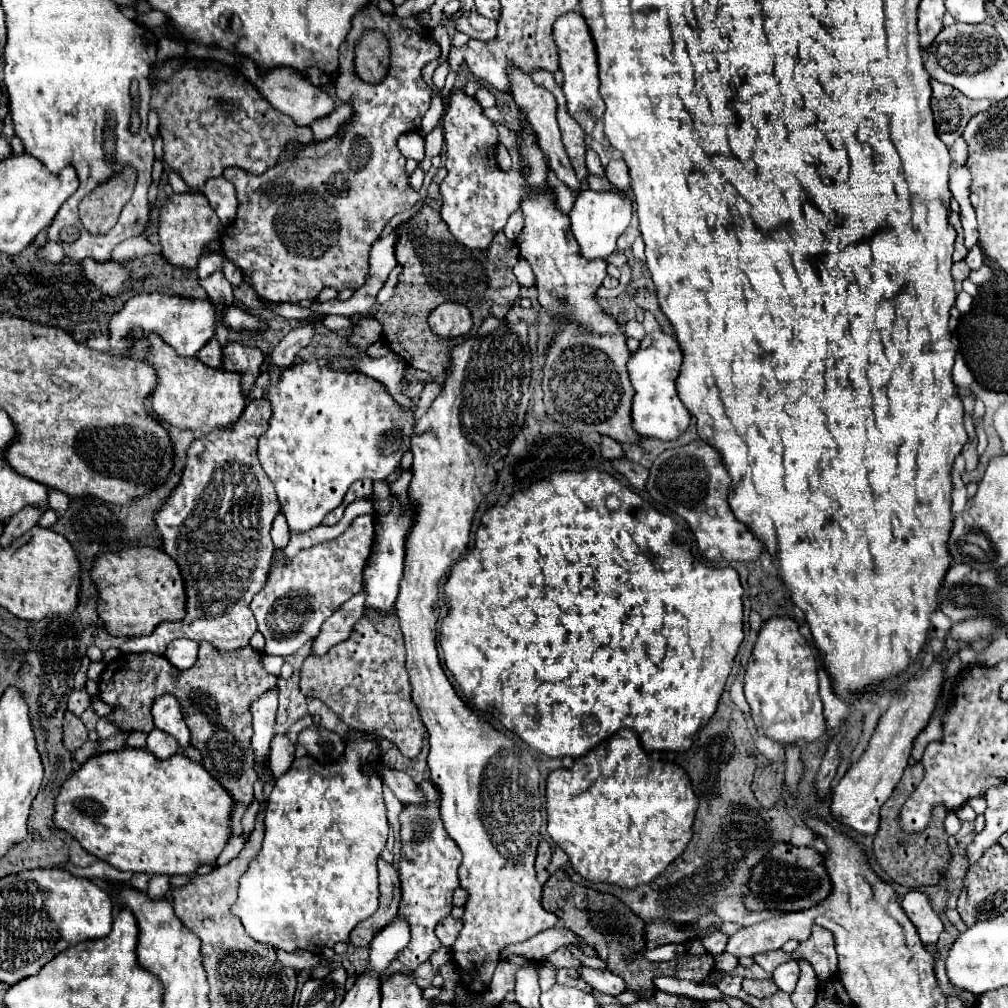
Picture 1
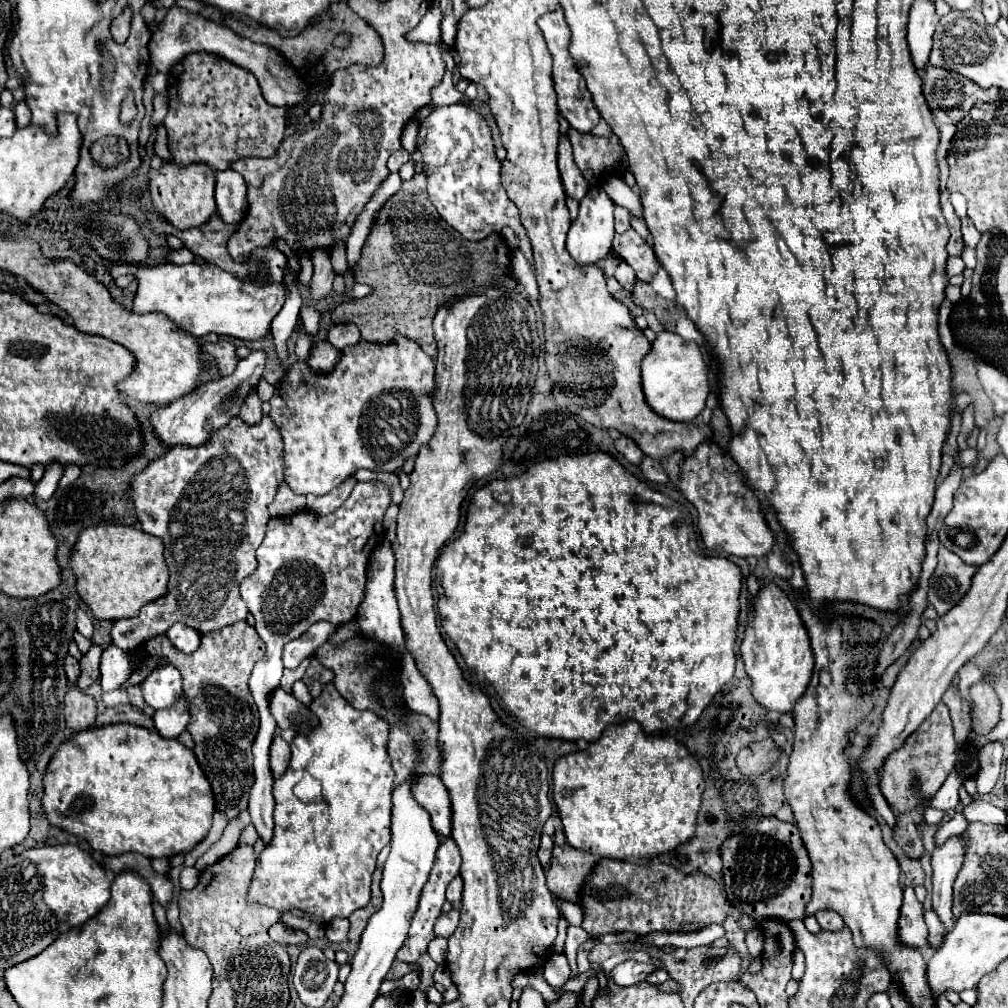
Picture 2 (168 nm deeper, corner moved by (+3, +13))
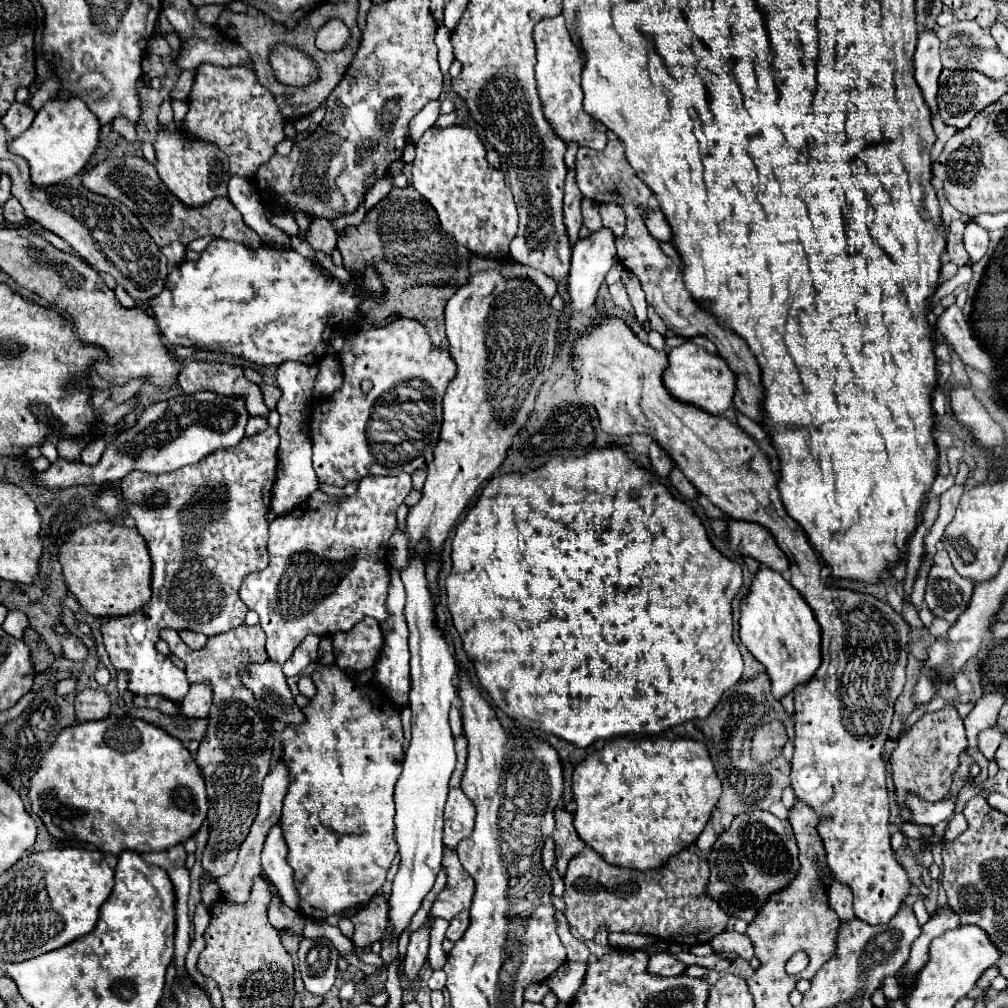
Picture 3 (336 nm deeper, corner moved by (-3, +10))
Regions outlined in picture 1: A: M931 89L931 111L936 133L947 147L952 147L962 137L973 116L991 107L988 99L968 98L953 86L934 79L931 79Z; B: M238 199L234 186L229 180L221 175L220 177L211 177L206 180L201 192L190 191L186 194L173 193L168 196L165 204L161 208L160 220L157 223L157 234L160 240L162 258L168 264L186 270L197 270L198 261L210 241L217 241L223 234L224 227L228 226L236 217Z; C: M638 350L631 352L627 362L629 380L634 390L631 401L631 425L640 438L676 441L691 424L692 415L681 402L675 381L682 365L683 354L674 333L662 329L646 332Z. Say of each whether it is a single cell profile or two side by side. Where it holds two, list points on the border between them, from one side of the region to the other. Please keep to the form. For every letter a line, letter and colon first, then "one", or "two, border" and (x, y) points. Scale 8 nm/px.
A: one
B: two, border (200, 193), (206, 198), (209, 206), (225, 226)
C: one

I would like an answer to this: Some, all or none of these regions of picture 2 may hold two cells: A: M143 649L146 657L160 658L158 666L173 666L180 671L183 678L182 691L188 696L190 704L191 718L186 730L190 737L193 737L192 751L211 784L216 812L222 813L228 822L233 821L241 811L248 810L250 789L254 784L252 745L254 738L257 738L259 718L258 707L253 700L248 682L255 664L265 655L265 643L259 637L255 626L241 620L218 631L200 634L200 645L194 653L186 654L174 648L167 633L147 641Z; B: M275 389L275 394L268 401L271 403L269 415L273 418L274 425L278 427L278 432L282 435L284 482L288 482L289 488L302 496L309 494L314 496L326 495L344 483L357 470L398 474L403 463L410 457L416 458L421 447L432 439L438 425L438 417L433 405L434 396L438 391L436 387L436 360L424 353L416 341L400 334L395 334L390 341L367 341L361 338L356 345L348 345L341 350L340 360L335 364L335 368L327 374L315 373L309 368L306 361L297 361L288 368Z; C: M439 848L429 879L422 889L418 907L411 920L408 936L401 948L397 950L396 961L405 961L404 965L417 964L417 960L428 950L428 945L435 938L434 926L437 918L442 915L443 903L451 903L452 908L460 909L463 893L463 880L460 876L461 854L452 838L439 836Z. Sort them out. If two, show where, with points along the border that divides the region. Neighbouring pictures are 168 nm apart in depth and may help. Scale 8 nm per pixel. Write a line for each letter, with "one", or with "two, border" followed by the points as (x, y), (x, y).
A: one
B: one
C: two, border (459, 875), (457, 874), (446, 886), (446, 901)

